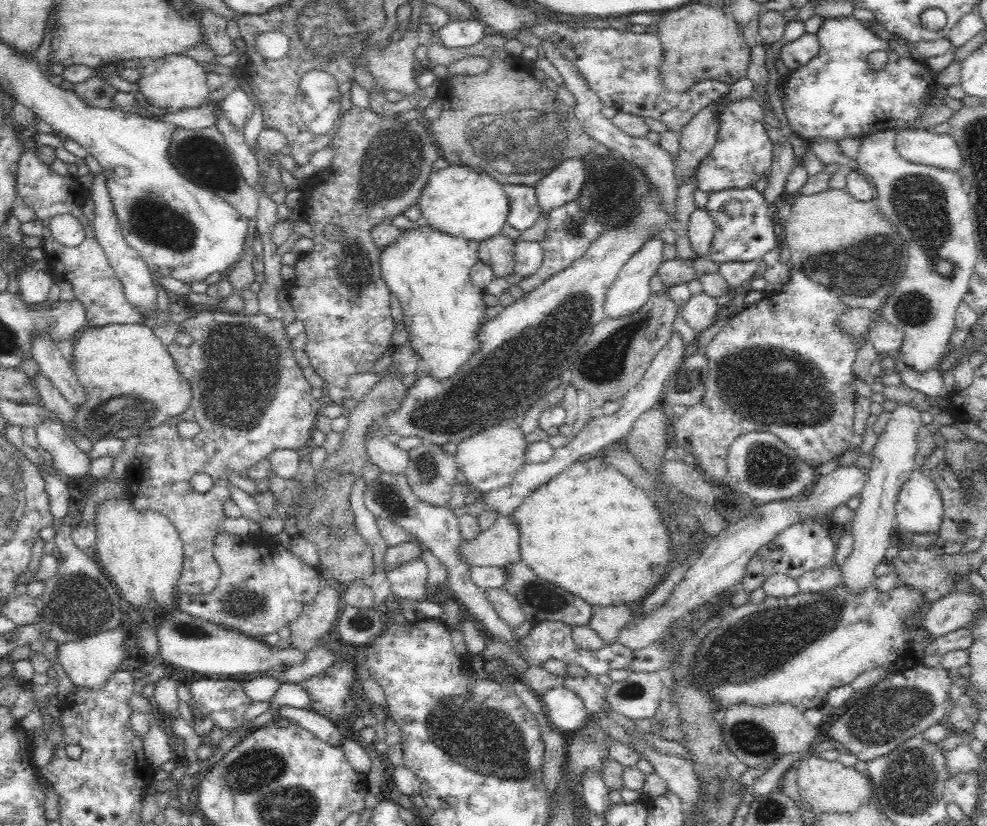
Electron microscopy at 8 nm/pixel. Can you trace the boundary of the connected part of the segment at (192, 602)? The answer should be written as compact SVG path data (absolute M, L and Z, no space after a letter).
M220 530L214 539L214 558L221 570L216 588L208 594L190 595L178 593L176 608L192 617L202 618L224 629L233 629L252 638L277 633L283 627L289 627L299 617L303 608L314 600L322 585L319 567L308 565L291 551L280 550L277 538L272 535L230 534Z

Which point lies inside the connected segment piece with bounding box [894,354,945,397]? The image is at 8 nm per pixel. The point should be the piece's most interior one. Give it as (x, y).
(930, 383)

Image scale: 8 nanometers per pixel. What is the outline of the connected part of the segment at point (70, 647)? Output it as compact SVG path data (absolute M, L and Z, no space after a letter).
M123 628L103 631L81 640L64 642L58 645L57 663L64 667L66 675L70 677L74 687L102 688L107 684L109 677L114 675L124 660L124 634Z

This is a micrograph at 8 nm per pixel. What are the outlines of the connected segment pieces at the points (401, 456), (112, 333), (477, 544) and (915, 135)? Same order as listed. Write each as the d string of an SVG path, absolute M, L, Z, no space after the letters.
M374 435L365 441L365 447L375 470L405 474L409 463L409 452L400 449L396 441L384 435Z
M152 323L86 326L74 340L73 356L73 361L68 364L86 393L84 404L72 408L76 417L76 431L83 432L91 441L108 437L126 439L133 435L139 436L145 429L152 430L173 418L172 416L180 416L190 406L190 383L176 369L174 358L167 346L154 334Z
M498 516L493 525L481 530L476 540L462 540L460 555L470 566L502 567L522 563L520 529L512 516Z
M900 129L895 135L895 150L908 162L954 170L962 175L964 158L956 140L933 130Z

